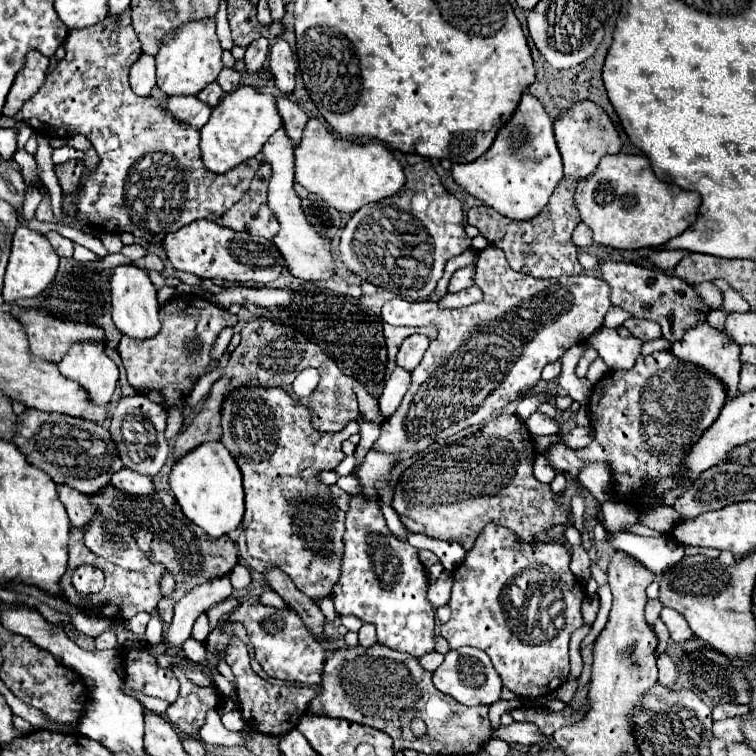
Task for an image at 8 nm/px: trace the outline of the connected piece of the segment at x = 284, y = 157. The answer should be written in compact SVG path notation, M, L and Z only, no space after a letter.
M284 126L270 136L270 140L262 148L262 160L272 166L272 176L268 184L268 204L274 212L274 216L280 222L280 232L274 236L274 244L282 252L286 260L286 268L292 276L302 280L326 280L334 274L334 260L330 256L330 242L320 236L306 220L300 198L294 192L294 148L292 140L288 138Z

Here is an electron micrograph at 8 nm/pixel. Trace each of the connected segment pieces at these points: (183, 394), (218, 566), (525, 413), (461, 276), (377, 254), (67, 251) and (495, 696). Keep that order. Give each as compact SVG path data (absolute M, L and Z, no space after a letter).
M180 294L160 308L160 322L162 328L156 336L152 336L152 340L132 340L130 336L122 336L118 352L122 356L128 382L136 392L162 404L166 412L176 406L186 418L192 414L188 396L202 376L200 368L206 370L214 360L212 346L220 330L226 326L236 326L238 320L228 310L216 308L216 304L202 296Z
M108 484L104 492L96 492L96 496L88 498L96 506L96 514L104 516L106 520L114 520L116 524L128 526L132 536L136 536L140 550L152 562L164 564L174 574L174 592L158 602L158 614L164 622L172 622L174 606L180 600L180 596L184 596L184 592L190 592L194 586L200 586L206 580L214 580L228 574L238 562L238 548L230 540L230 536L220 536L212 540L202 528L192 524L182 514L174 496L164 490L154 490L152 496L128 496L118 488L112 488L112 484Z
M530 394L530 396L524 396L522 400L520 400L520 404L518 404L518 410L516 410L516 414L522 418L522 420L526 420L532 412L536 412L536 408L540 406L540 402L546 402L550 396L548 394Z
M474 266L456 270L450 280L450 292L460 292L464 288L470 288L474 284Z
M430 162L406 166L404 188L380 202L372 202L346 222L340 238L340 260L356 276L396 296L422 300L442 278L448 258L460 256L472 246L464 232L464 212L456 196L448 194Z
M48 232L46 238L54 244L54 250L56 250L60 256L72 256L72 240L66 240L66 238L60 236L58 232Z
M472 646L456 648L446 654L444 662L434 672L434 686L464 706L494 704L500 700L500 692L502 692L502 680L496 674L488 654L482 650L476 650Z

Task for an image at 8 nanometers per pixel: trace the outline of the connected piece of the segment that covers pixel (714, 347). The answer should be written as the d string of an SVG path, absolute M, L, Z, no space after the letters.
M704 322L704 324L698 324L696 328L690 328L680 342L676 342L674 346L670 346L670 350L672 350L672 354L674 354L678 360L696 364L696 366L704 368L708 374L712 374L714 378L718 378L718 380L724 384L724 388L726 388L728 400L740 396L740 390L738 390L740 346L738 346L736 342L732 342L724 332L712 328L712 326L708 326L708 324Z

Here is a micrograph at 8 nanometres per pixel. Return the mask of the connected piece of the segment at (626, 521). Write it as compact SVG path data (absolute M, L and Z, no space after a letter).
M608 500L602 506L604 510L604 526L608 534L616 534L616 532L626 532L628 526L638 524L638 512L632 510L628 504L624 504L622 500Z

